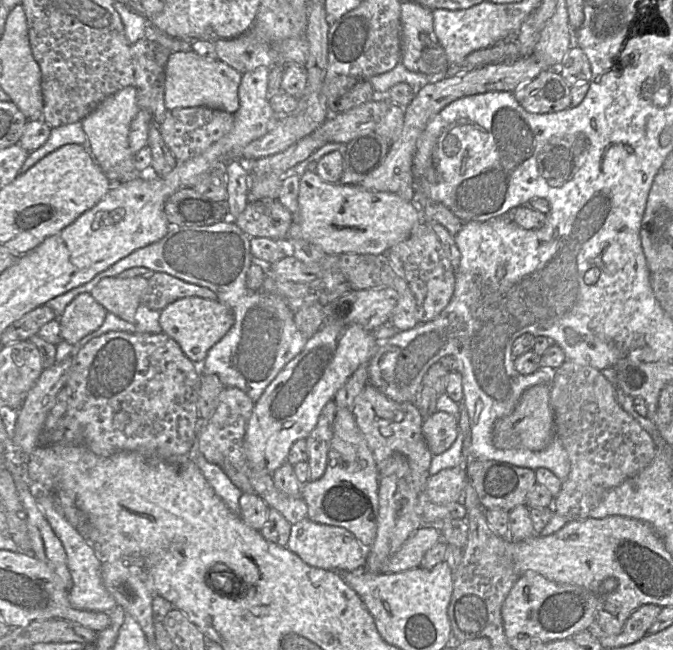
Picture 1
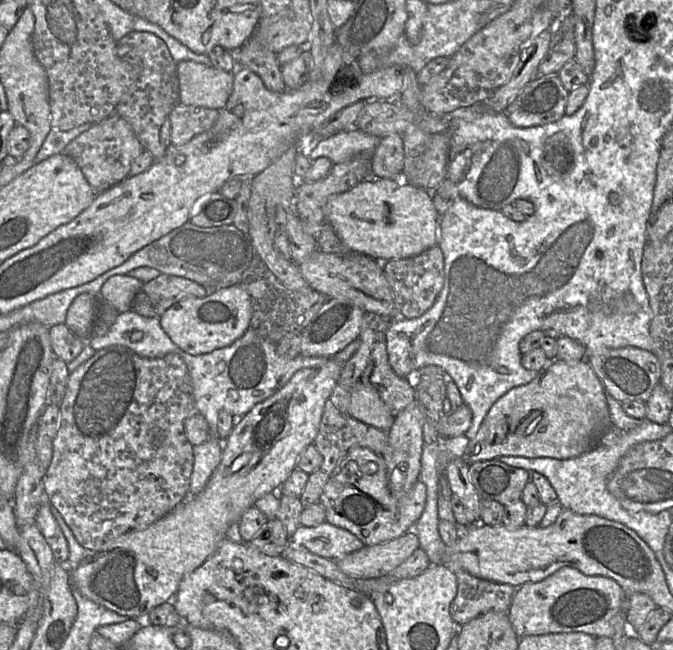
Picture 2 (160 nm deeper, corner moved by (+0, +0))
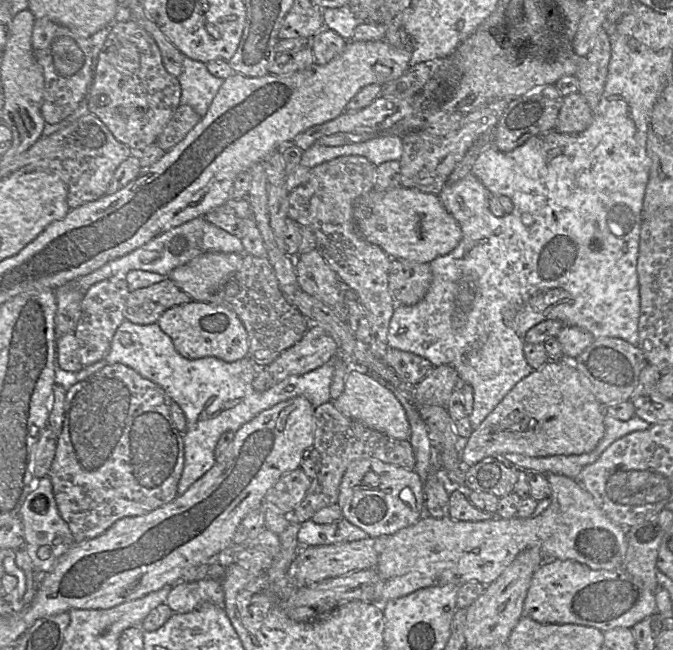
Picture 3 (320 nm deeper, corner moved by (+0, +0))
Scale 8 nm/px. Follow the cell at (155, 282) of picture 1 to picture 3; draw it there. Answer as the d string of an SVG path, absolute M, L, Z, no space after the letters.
M171 279L129 291L124 317L135 324L153 324L167 309L193 301Z

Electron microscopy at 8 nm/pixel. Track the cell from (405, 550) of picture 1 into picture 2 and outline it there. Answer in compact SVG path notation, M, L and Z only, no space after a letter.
M414 530L377 545L364 546L337 560L339 569L352 579L371 579L389 575L420 547Z

